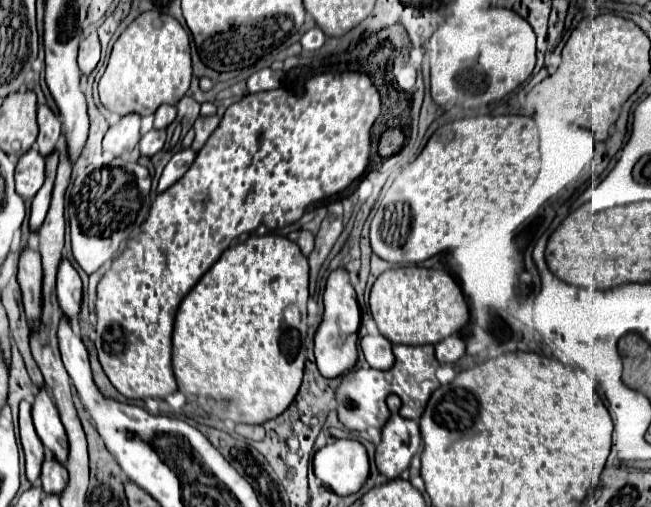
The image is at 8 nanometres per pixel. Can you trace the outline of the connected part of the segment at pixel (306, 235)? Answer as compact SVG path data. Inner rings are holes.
M299 231L299 233L295 235L295 243L299 245L301 253L307 257L307 255L311 253L311 249L313 249L313 233L309 233L309 231Z

